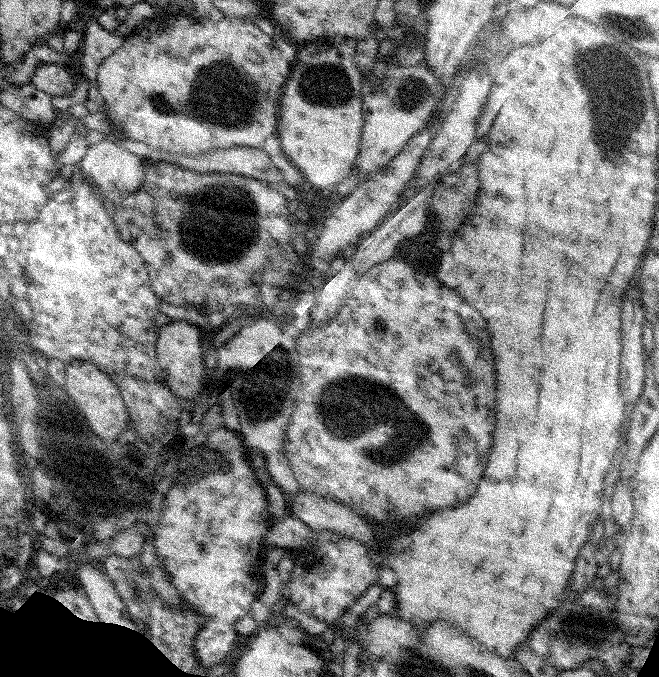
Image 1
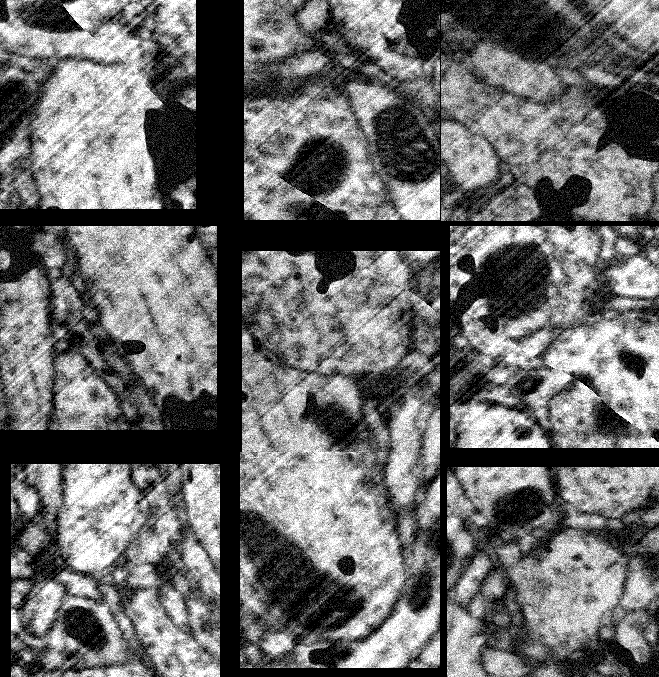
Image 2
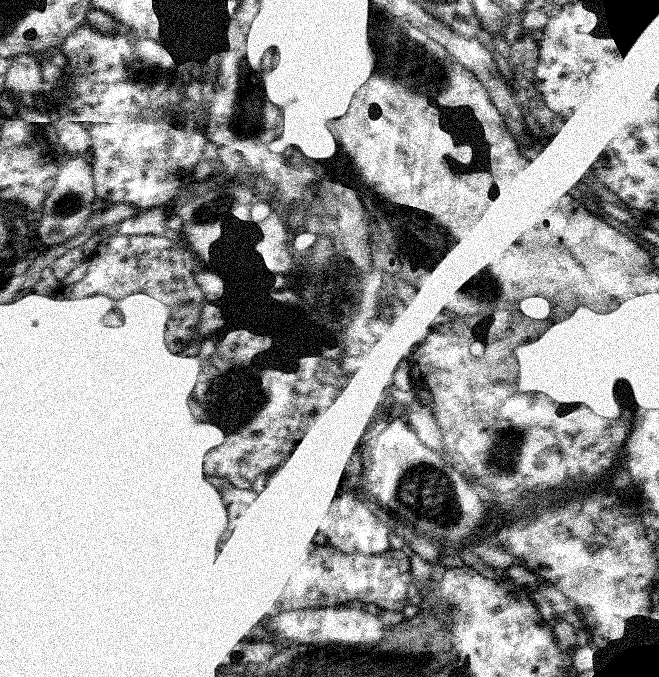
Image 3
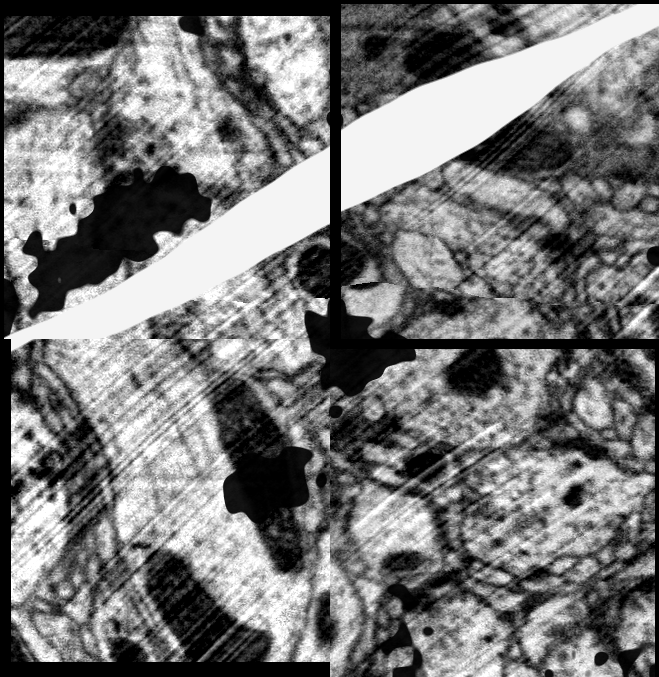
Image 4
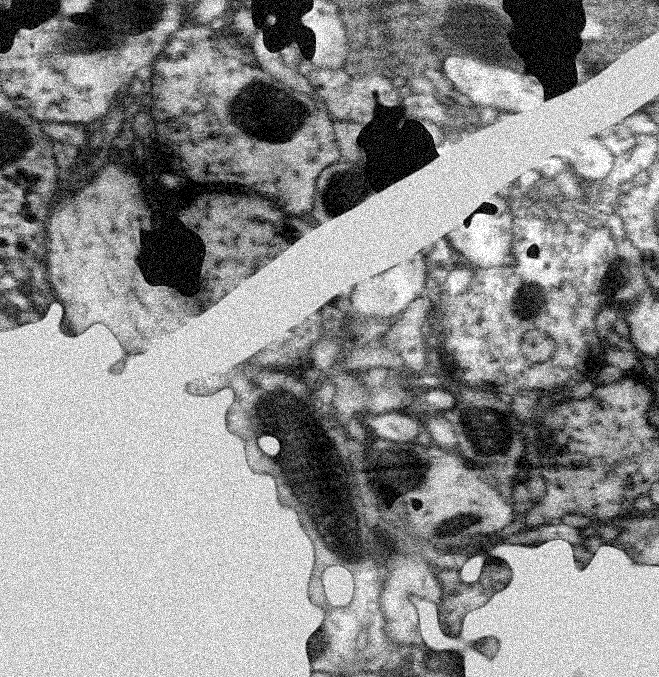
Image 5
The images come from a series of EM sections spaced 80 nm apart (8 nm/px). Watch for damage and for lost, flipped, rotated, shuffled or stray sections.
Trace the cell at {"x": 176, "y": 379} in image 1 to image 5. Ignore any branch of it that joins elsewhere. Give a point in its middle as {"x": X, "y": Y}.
{"x": 483, "y": 229}

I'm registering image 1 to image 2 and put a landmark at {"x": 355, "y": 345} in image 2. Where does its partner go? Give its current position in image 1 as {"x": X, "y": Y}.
{"x": 414, "y": 302}

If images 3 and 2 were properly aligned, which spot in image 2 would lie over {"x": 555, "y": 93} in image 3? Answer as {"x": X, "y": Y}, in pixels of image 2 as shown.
{"x": 127, "y": 494}

